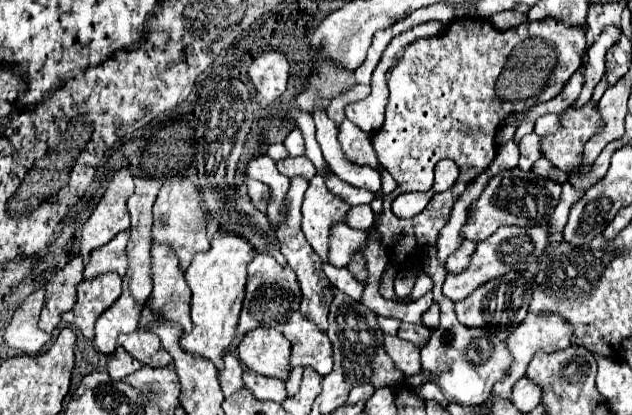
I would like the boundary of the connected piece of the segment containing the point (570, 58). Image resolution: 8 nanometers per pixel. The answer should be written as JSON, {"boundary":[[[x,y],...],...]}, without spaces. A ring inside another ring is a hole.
{"boundary":[[[461,17],[451,21],[441,35],[419,39],[405,47],[403,57],[389,73],[387,81],[389,101],[385,107],[385,121],[371,135],[377,159],[393,175],[393,179],[397,181],[397,189],[383,195],[383,211],[375,217],[369,235],[373,233],[379,235],[383,249],[387,249],[391,263],[395,263],[399,271],[413,267],[413,263],[419,265],[421,259],[425,257],[425,249],[437,245],[437,235],[449,221],[453,203],[459,199],[465,187],[491,165],[497,151],[495,133],[499,125],[505,121],[505,117],[511,115],[513,111],[523,111],[523,107],[533,107],[535,103],[539,103],[539,93],[541,103],[559,95],[563,85],[583,63],[583,57],[585,57],[585,31],[581,27],[565,27],[557,19],[523,23],[519,27],[499,31],[491,25],[489,19]],[[445,157],[453,159],[459,167],[459,177],[455,185],[443,193],[433,195],[431,203],[419,215],[411,219],[395,217],[391,211],[391,201],[407,191],[431,189],[433,167],[437,161]]]}

